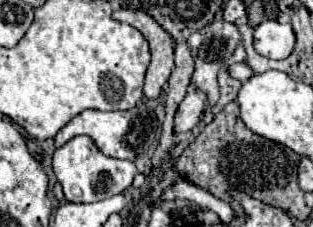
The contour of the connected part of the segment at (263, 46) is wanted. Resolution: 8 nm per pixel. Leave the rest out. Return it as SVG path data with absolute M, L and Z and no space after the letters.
M262 20L254 28L254 50L272 60L284 60L292 54L296 36L290 24L276 20Z

